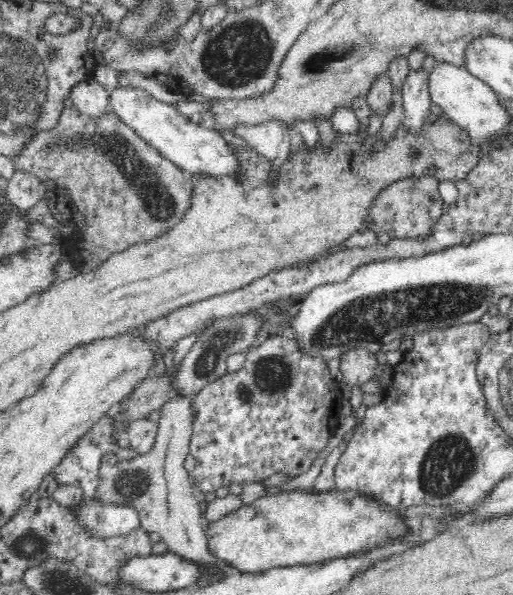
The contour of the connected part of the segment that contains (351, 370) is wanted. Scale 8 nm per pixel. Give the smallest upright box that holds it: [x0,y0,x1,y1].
[338,347,378,393]

